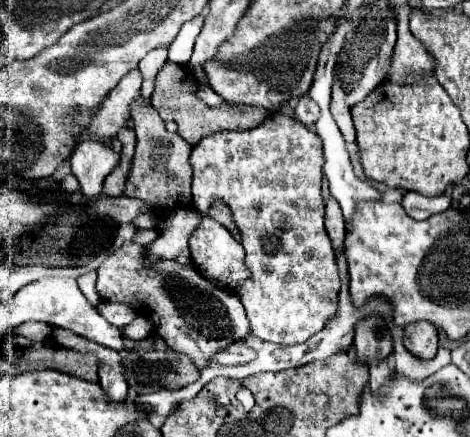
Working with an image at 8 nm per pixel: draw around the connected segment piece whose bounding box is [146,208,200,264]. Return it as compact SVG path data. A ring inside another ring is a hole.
M178 208L164 218L160 226L160 236L148 244L148 256L152 260L168 258L168 260L182 260L184 264L190 262L188 250L188 236L198 226L200 214L190 208Z

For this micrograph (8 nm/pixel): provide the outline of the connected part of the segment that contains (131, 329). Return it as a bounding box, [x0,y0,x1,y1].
[123,316,153,341]

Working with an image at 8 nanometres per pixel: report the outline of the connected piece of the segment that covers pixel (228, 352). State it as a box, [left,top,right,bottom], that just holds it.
[212,342,254,364]

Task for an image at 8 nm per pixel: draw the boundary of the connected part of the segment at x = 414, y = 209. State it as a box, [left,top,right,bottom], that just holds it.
[402,192,450,220]

